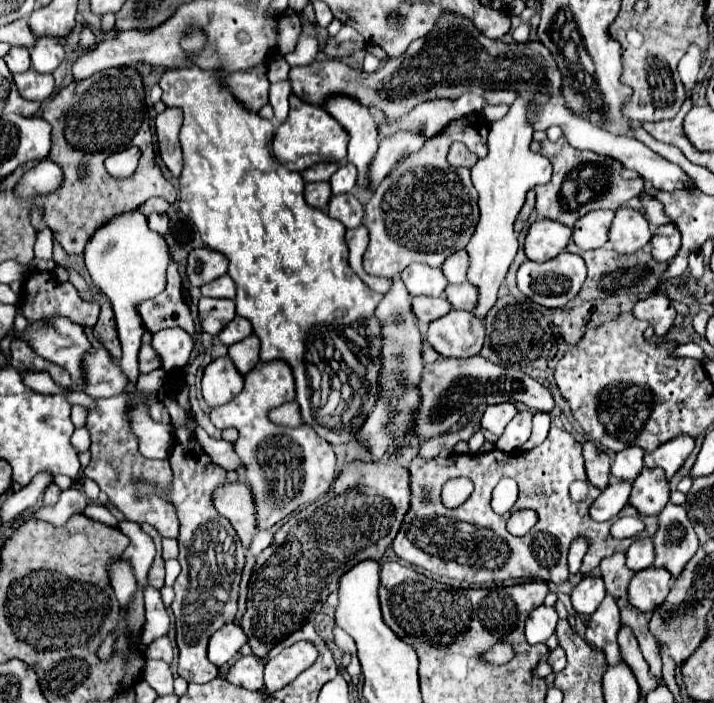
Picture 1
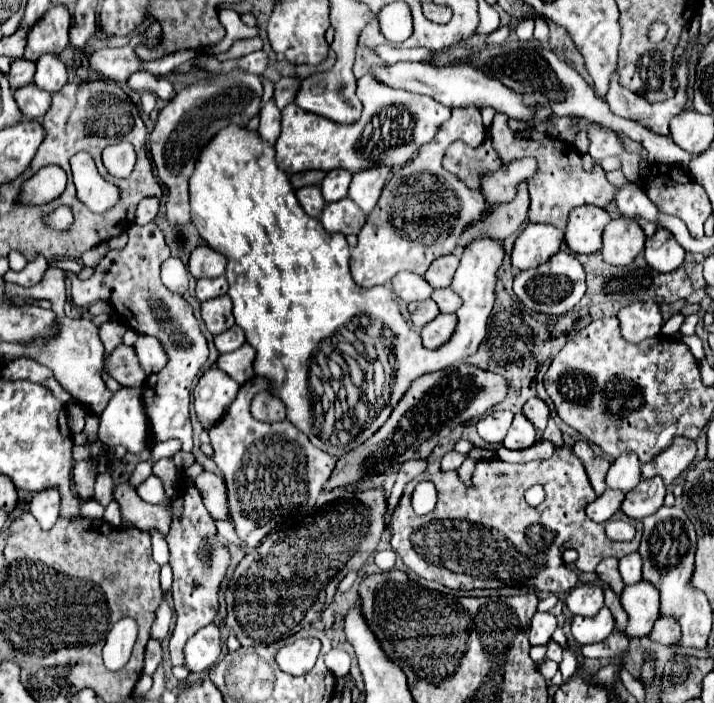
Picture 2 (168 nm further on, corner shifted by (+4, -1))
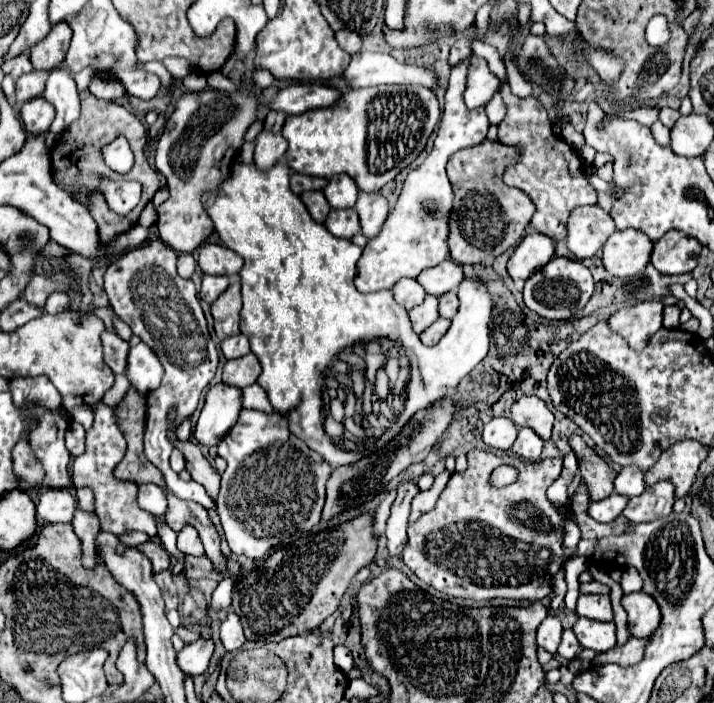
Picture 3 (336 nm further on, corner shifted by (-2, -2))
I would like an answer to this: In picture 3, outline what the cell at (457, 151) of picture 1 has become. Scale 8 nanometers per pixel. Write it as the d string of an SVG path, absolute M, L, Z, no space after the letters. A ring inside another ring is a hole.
M484 140L476 146L458 150L448 160L446 172L454 188L454 204L448 222L448 248L454 260L462 264L480 264L486 258L500 256L520 242L536 206L522 190L508 188L502 182L506 166L510 162L516 162L518 156L520 150L516 146Z

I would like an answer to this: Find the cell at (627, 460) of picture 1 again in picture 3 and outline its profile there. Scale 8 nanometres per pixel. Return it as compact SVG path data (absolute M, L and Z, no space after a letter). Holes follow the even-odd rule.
M636 466L622 468L620 474L616 476L614 492L622 494L622 496L628 496L628 498L640 496L644 492L644 472Z

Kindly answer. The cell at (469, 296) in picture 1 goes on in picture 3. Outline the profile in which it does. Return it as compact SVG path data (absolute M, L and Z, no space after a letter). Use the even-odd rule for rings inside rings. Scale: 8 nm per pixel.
M446 292L444 296L440 296L438 314L442 318L454 318L456 312L458 312L458 296L456 296L456 292Z

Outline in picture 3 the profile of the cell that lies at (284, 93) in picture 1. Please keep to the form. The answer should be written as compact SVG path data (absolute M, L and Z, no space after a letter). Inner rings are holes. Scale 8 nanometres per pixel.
M262 132L256 138L256 150L254 150L254 166L258 170L270 170L276 166L278 160L284 158L284 152L288 148L288 142L282 134L274 132Z

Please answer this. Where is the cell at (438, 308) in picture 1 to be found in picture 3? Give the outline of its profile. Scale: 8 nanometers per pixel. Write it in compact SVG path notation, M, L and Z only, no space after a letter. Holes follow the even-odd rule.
M426 296L420 306L408 310L408 316L414 332L422 334L430 324L434 324L434 320L438 320L438 298Z

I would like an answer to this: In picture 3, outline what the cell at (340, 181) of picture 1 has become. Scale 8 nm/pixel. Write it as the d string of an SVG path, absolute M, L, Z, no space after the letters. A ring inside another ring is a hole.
M338 174L330 178L324 196L332 208L352 208L358 198L358 188L354 188L354 180L348 174Z

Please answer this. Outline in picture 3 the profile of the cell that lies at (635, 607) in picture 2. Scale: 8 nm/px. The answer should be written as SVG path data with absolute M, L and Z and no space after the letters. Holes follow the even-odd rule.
M646 592L626 594L622 598L622 606L628 612L628 630L632 636L650 638L650 634L660 626L658 604Z

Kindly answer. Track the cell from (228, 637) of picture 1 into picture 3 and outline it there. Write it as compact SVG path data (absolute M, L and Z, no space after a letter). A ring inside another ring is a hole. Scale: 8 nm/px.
M198 640L194 644L184 646L178 656L176 656L176 664L178 668L188 674L188 676L198 676L208 668L210 656L214 652L214 642L212 640Z

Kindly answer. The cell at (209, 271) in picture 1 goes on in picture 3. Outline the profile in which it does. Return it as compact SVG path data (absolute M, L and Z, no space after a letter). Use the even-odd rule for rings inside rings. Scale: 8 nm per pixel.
M204 244L200 248L200 268L204 274L214 276L234 276L240 272L244 260L228 250L224 244Z

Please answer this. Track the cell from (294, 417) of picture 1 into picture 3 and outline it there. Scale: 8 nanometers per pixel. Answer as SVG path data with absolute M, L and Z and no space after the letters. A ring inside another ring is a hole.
M246 386L242 390L242 406L244 408L254 408L254 410L262 410L262 412L274 412L274 408L270 406L270 400L266 396L266 392L258 386Z

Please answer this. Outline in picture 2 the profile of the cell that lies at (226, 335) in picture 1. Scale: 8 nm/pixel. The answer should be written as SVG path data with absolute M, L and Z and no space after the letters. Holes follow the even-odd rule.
M234 325L232 329L228 329L228 331L224 331L224 333L220 333L220 335L214 337L214 345L216 345L218 353L236 351L244 343L246 343L246 335L244 335L244 331L238 325Z

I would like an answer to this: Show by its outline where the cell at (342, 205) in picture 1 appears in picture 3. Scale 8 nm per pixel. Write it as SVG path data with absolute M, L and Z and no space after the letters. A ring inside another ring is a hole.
M354 208L346 210L330 210L324 226L338 238L352 238L354 234L360 232L360 222L358 214Z

